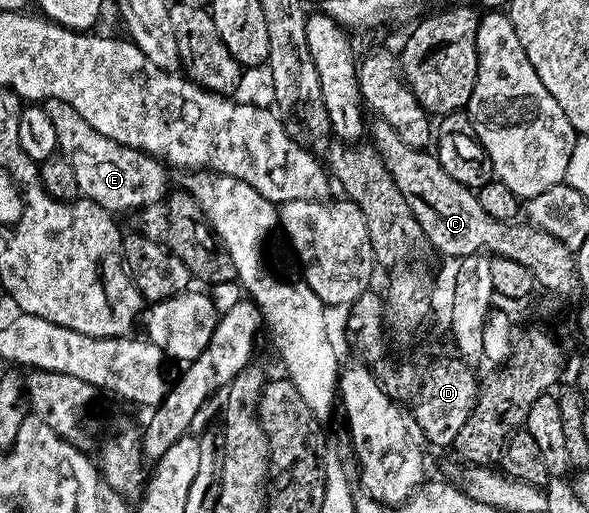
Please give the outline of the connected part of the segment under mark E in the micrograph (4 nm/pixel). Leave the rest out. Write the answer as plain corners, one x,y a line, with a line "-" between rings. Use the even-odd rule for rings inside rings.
60,99
47,100
44,108
48,111
48,119
52,119
52,124
56,127
58,152
68,159
68,163
72,163
78,192
85,200
95,201
111,213
121,215
129,209
141,211
167,196
166,170
168,169
157,157
105,138
82,119
74,107
61,102

